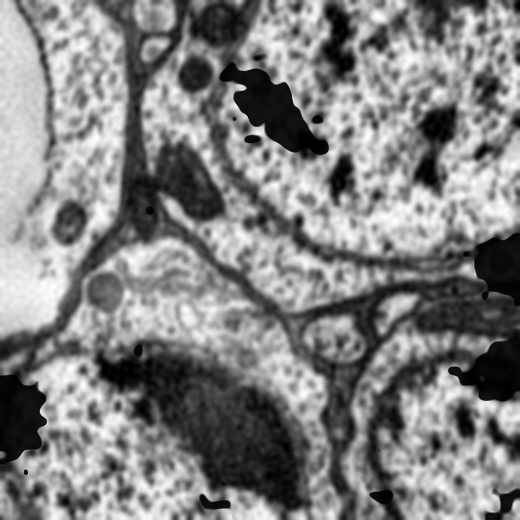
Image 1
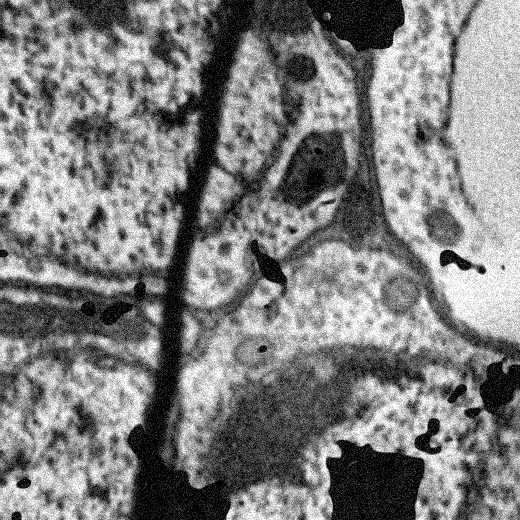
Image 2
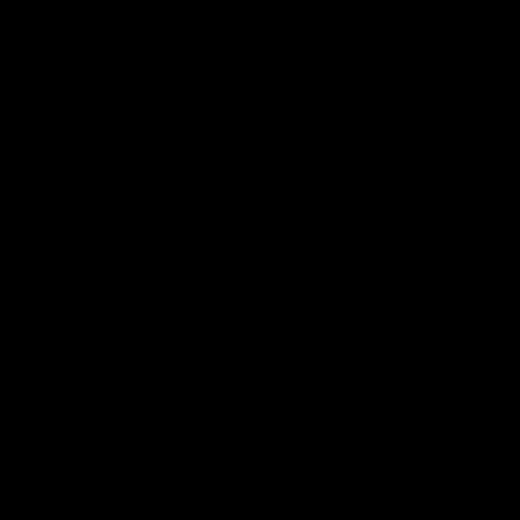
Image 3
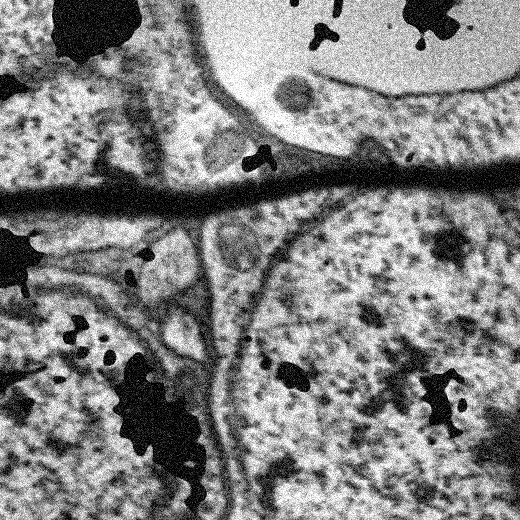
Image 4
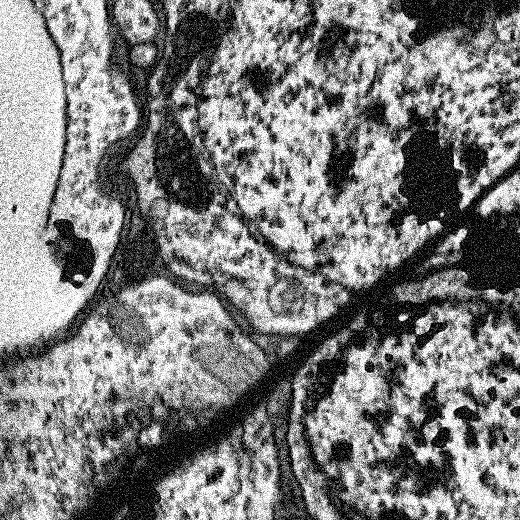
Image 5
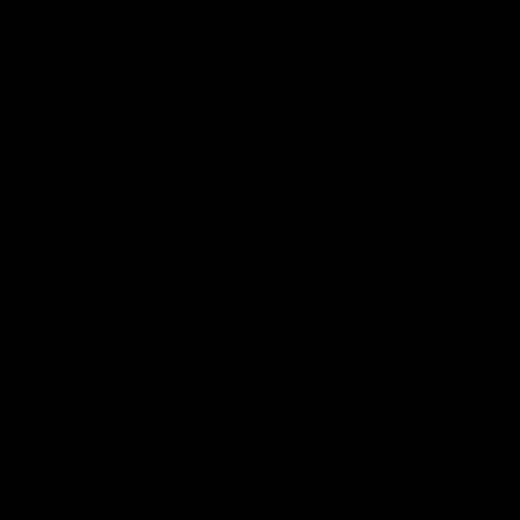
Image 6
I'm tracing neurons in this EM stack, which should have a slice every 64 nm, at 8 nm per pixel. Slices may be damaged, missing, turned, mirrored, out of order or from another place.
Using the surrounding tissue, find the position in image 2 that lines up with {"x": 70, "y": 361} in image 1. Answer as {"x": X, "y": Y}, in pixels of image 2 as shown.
{"x": 439, "y": 358}

